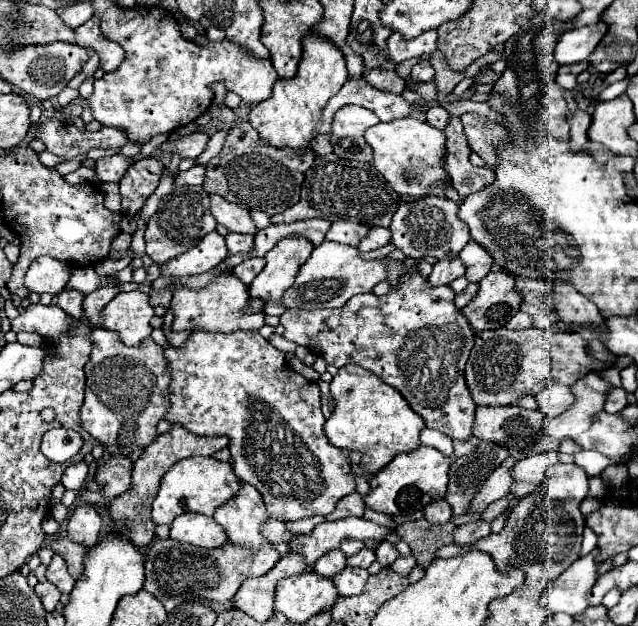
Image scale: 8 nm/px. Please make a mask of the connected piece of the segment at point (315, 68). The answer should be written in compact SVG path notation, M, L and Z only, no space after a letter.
M307 33L303 37L303 57L299 61L299 69L295 77L277 79L273 87L273 97L255 105L249 113L249 121L259 131L259 135L267 139L273 147L293 147L303 151L307 149L313 137L315 131L313 127L321 123L325 103L329 101L329 97L337 95L337 91L343 87L347 77L349 73L341 49L333 41L317 33Z

